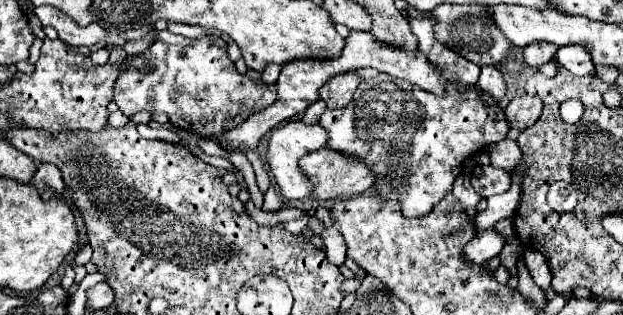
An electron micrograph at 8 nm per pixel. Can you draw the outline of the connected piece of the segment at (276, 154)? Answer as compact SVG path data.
M290 120L290 122L272 130L272 136L270 136L270 142L268 142L268 152L266 152L266 162L270 166L270 172L274 174L274 180L280 188L280 194L286 200L304 200L304 198L310 196L312 184L308 182L308 178L304 178L304 174L300 174L298 160L308 152L324 148L326 136L328 134L326 134L326 130L322 130L322 126L318 126L318 124L306 126L300 120Z

